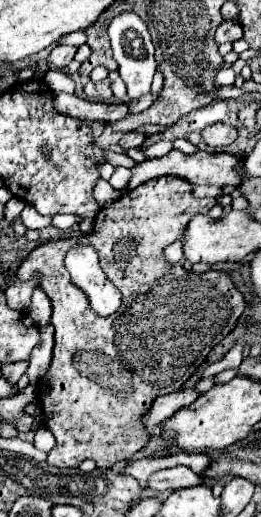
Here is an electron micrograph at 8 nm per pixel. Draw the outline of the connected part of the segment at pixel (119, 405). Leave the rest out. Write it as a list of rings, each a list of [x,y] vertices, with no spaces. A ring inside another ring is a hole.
[[[157,177],[157,179],[149,179],[145,181],[145,185],[133,189],[131,193],[123,195],[121,199],[117,199],[113,205],[101,209],[95,217],[95,229],[89,233],[89,235],[81,235],[81,237],[73,237],[73,239],[53,239],[53,241],[47,241],[39,247],[35,247],[19,265],[17,269],[17,279],[29,279],[33,273],[41,273],[43,279],[41,279],[41,289],[47,293],[47,297],[51,299],[53,303],[53,317],[51,317],[51,325],[55,327],[55,349],[53,349],[53,361],[51,361],[51,367],[47,371],[47,379],[43,377],[39,381],[39,403],[41,403],[41,413],[45,417],[45,425],[49,427],[49,431],[55,435],[57,439],[57,445],[49,451],[47,455],[47,463],[49,465],[55,465],[55,467],[61,467],[61,469],[67,469],[67,467],[79,467],[81,461],[85,459],[93,459],[97,463],[97,467],[101,469],[109,469],[113,467],[117,461],[121,459],[129,459],[133,453],[137,453],[149,439],[145,427],[141,425],[141,415],[151,407],[153,399],[157,395],[163,395],[163,393],[173,393],[175,389],[179,389],[193,373],[195,369],[205,361],[205,357],[209,355],[209,351],[235,327],[235,321],[241,317],[243,309],[245,309],[245,299],[243,295],[237,291],[237,287],[233,285],[231,277],[227,273],[221,273],[221,271],[213,271],[209,269],[207,273],[191,273],[191,271],[185,271],[179,263],[177,265],[169,265],[165,263],[163,259],[163,249],[173,243],[175,239],[179,239],[189,223],[189,219],[195,215],[195,213],[207,213],[215,203],[217,199],[197,199],[191,195],[193,191],[193,185],[189,185],[185,179],[179,179],[179,177]],[[77,243],[89,243],[95,247],[95,251],[99,253],[99,259],[101,259],[101,269],[105,271],[107,279],[115,283],[115,287],[121,291],[123,295],[123,303],[119,307],[117,313],[109,315],[109,317],[99,317],[97,313],[93,313],[93,309],[89,307],[89,301],[87,297],[71,283],[69,279],[69,271],[65,269],[63,265],[63,257],[65,253],[69,251],[69,247],[77,245]]]

